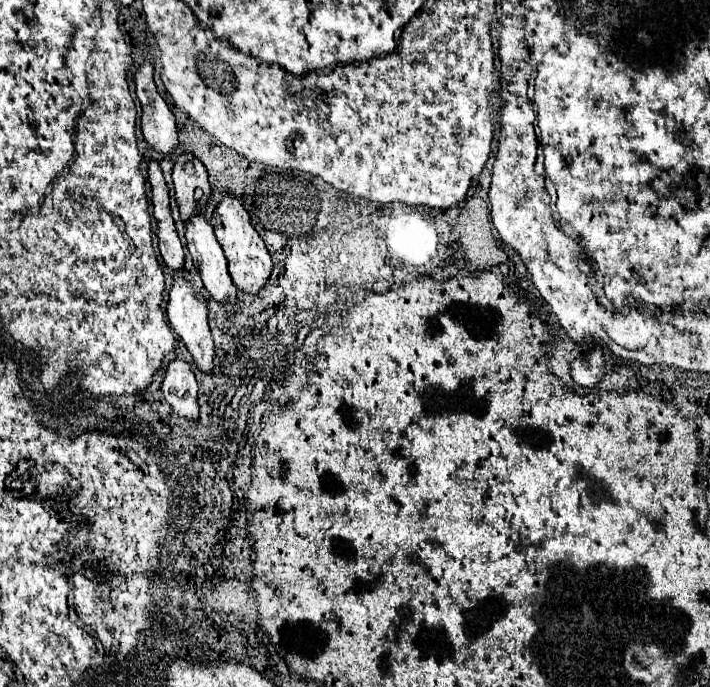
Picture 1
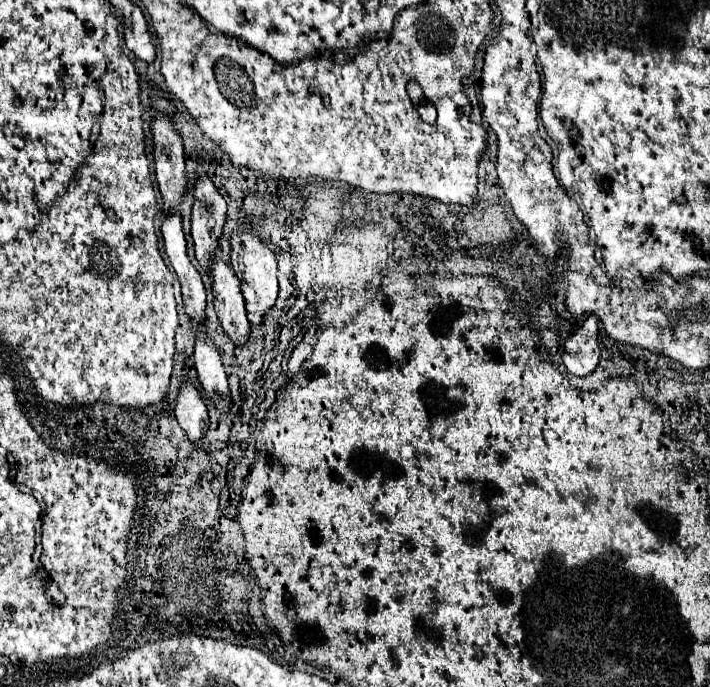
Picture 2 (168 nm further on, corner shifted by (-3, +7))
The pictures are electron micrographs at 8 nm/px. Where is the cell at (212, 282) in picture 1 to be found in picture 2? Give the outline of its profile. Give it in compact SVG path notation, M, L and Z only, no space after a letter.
M219 254L215 256L211 278L213 278L215 310L225 334L229 336L229 340L233 340L235 346L247 344L251 334L251 324L245 314L241 284L231 266L225 264L225 260Z

